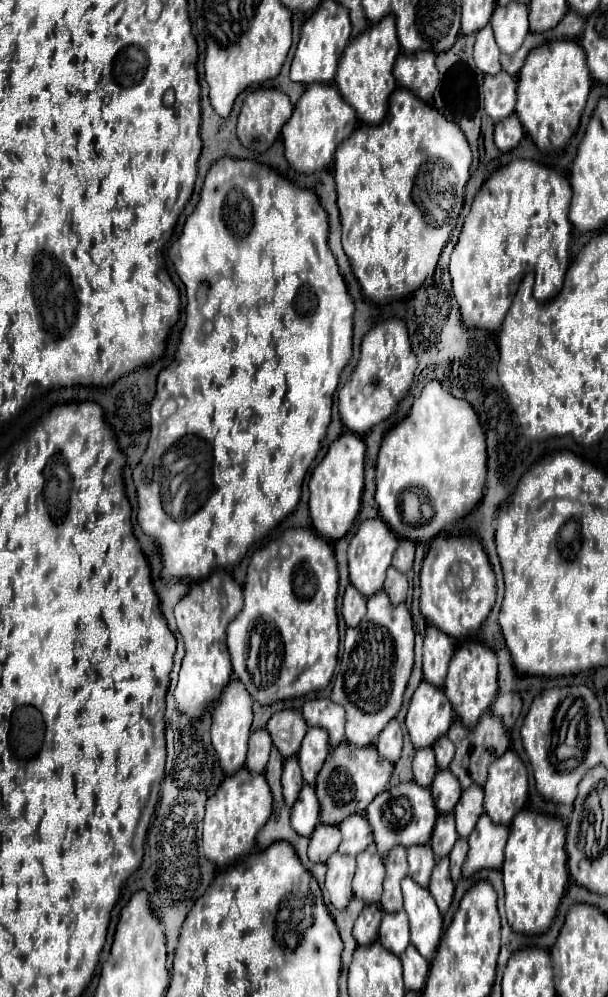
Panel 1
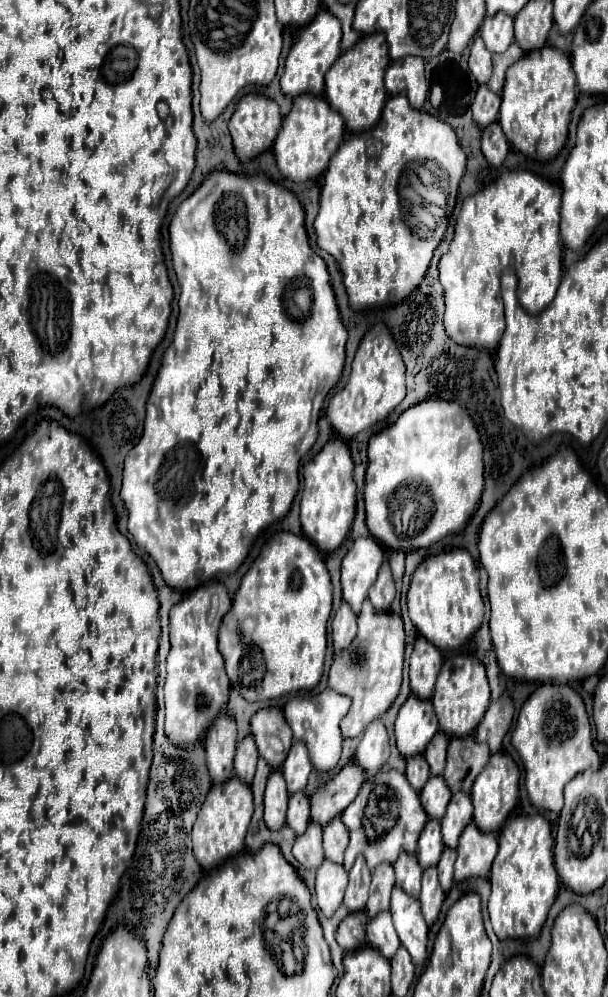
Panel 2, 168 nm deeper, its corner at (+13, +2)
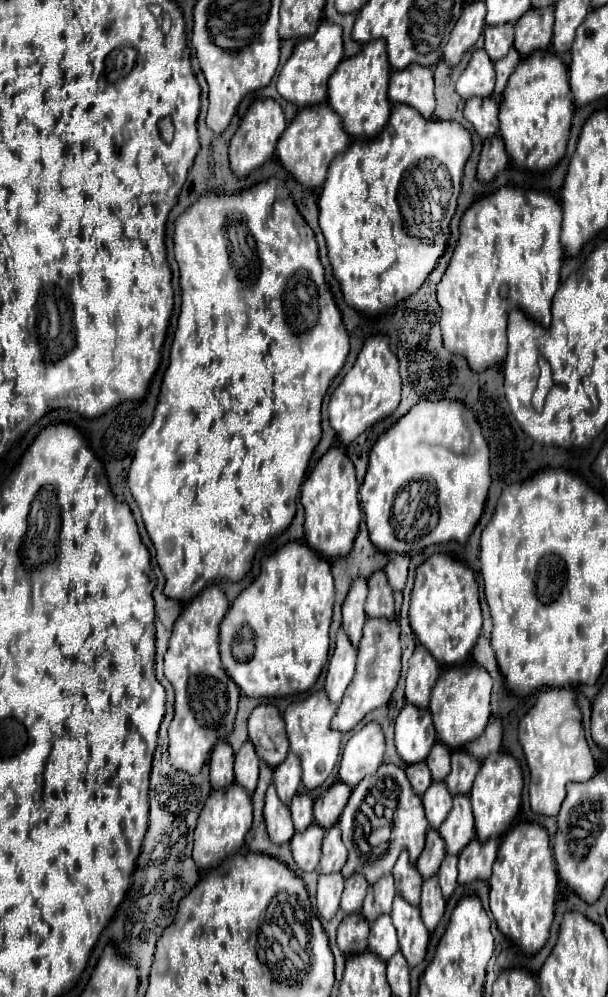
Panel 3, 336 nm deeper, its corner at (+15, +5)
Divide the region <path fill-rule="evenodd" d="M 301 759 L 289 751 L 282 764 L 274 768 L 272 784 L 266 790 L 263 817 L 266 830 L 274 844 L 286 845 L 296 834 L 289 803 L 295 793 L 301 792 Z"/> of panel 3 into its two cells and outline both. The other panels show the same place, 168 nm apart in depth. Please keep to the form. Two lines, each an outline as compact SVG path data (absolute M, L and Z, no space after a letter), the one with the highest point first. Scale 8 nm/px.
M289 751L282 764L274 768L272 783L277 790L279 799L284 804L290 803L295 793L301 792L302 765L301 759Z
M273 783L266 790L263 817L266 830L274 844L286 845L296 834L291 819L290 808L288 804L284 804L284 801L279 799Z

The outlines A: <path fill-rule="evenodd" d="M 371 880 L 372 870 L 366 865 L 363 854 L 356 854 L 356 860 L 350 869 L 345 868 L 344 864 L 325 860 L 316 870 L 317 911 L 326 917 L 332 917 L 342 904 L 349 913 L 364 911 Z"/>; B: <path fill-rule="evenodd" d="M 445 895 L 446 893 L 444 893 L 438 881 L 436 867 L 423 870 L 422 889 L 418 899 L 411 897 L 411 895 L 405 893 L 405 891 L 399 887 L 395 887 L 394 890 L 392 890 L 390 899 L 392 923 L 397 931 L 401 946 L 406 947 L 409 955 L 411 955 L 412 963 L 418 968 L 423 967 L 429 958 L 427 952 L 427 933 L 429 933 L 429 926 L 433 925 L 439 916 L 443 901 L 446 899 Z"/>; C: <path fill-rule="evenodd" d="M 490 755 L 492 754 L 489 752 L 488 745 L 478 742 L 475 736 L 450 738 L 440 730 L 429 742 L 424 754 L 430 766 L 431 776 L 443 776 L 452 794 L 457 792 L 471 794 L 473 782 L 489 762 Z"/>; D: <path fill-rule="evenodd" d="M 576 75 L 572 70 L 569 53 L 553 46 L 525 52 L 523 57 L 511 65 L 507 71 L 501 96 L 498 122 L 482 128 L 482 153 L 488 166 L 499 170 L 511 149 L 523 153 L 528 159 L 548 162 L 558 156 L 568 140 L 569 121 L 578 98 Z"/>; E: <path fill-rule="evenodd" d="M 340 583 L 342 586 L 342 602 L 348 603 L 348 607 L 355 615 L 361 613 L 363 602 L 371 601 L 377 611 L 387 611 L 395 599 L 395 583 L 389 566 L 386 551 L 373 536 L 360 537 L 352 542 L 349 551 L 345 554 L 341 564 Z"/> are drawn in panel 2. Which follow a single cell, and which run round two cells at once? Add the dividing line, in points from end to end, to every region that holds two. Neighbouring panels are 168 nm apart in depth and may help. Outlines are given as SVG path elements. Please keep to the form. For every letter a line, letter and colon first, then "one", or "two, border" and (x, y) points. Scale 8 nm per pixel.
A: two, border (348, 869), (347, 884), (343, 893), (342, 903)
B: two, border (418, 899), (422, 917), (428, 927)
C: two, border (449, 737), (446, 756), (443, 775)
D: two, border (498, 121), (502, 133), (511, 148)
E: two, border (385, 556), (377, 571), (376, 579), (368, 588), (368, 598)

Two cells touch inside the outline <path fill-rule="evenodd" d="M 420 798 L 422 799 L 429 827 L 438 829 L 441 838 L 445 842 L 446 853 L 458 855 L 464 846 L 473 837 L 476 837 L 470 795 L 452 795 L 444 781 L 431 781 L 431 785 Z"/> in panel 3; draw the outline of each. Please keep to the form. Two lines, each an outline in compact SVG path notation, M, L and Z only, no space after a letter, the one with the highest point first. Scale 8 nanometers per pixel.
M431 781L431 785L420 798L429 827L440 828L452 808L452 794L444 781Z
M452 795L452 808L438 832L445 842L446 853L458 855L476 837L470 795Z

